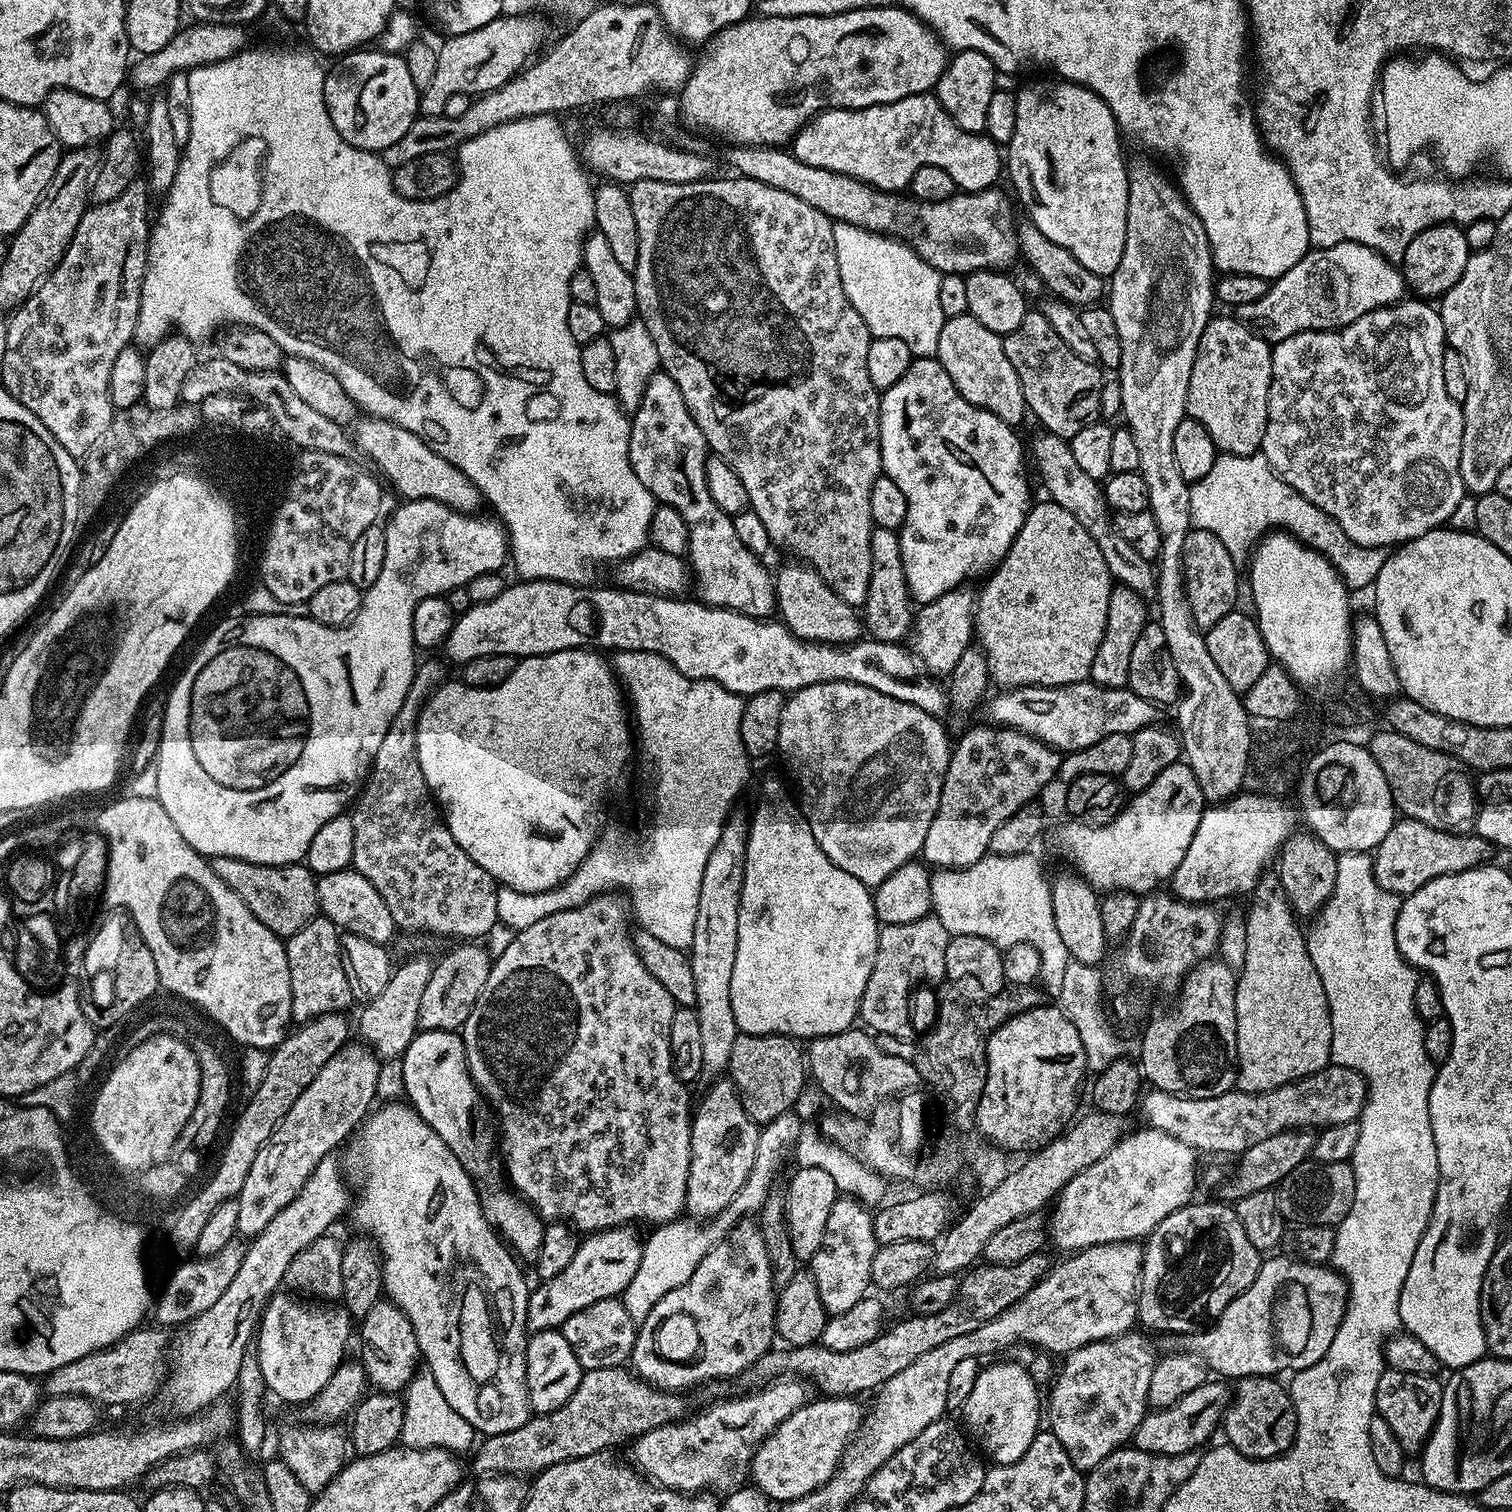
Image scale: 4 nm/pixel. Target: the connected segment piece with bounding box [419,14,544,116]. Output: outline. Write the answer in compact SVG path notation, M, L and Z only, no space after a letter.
M501 14L481 29L448 36L444 40L445 44L439 45L438 48L438 67L436 67L434 79L430 82L430 86L426 86L420 93L419 115L442 116L446 102L454 94L466 94L479 98L486 92L498 90L541 51L540 43L543 40L544 32L540 29L536 18L531 15Z

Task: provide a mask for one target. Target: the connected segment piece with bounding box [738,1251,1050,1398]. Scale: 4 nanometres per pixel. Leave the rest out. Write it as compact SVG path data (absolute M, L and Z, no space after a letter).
M1043 1251L1035 1252L1030 1258L1022 1258L1022 1262L1014 1262L1010 1266L980 1262L971 1270L963 1273L960 1289L955 1298L946 1306L946 1310L938 1310L938 1314L912 1314L909 1320L885 1327L879 1336L874 1337L866 1346L858 1346L854 1350L830 1350L817 1342L810 1346L794 1348L785 1347L785 1352L773 1350L762 1354L758 1362L754 1362L745 1372L740 1373L738 1380L748 1390L755 1390L765 1384L779 1380L785 1374L792 1378L803 1378L817 1384L825 1397L851 1396L859 1397L859 1392L875 1393L898 1370L906 1370L910 1362L922 1358L926 1350L934 1350L934 1346L942 1346L942 1342L950 1342L950 1338L959 1338L961 1334L970 1334L970 1330L978 1330L986 1322L990 1322L998 1314L1002 1314L1014 1302L1018 1302L1029 1290L1039 1282L1050 1270L1050 1263Z

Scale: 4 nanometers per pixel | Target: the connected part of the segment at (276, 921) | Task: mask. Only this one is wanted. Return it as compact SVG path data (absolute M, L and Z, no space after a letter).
M211 857L214 874L246 902L250 914L262 922L275 936L287 938L293 936L306 922L317 915L316 902L317 877L303 863L298 864L259 864L246 862L242 858Z

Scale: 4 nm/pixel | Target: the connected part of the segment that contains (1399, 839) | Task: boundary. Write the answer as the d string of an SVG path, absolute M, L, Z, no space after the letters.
M1400 818L1393 824L1390 834L1386 834L1386 838L1382 838L1380 845L1374 849L1372 869L1382 890L1403 898L1426 886L1426 882L1434 878L1458 874L1462 870L1489 863L1493 859L1492 852L1494 853L1493 845L1485 842L1481 836L1443 832L1426 826L1426 822Z

